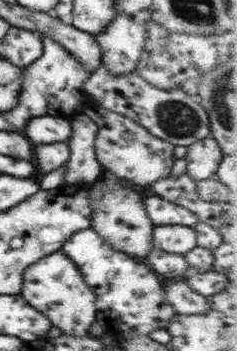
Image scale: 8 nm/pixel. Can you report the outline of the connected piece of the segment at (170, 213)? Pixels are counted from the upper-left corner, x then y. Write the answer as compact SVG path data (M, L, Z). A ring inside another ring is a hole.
M156 196L144 199L144 207L148 217L152 220L155 226L158 225L186 225L193 227L199 222L199 217L196 217L192 211L176 205L170 201L166 201L163 197Z

